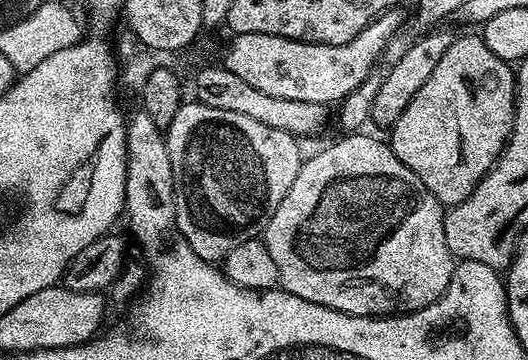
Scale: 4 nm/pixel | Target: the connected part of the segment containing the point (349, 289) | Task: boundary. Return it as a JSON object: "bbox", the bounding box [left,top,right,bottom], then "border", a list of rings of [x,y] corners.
{"bbox":[263,132,455,318],"border":[[[349,132],[338,142],[322,148],[318,154],[313,154],[304,159],[299,168],[299,176],[295,176],[295,184],[291,184],[291,192],[283,196],[283,204],[275,208],[271,220],[263,231],[263,241],[267,244],[267,252],[275,259],[275,268],[279,268],[279,286],[289,294],[299,296],[303,300],[311,300],[311,304],[323,304],[323,308],[338,310],[351,316],[372,318],[374,316],[396,316],[399,314],[414,314],[416,310],[427,308],[435,300],[443,296],[453,278],[455,259],[453,253],[447,248],[447,236],[443,236],[445,223],[445,210],[440,200],[425,187],[423,180],[407,168],[395,156],[392,145],[388,141],[380,142],[366,132]]]}

